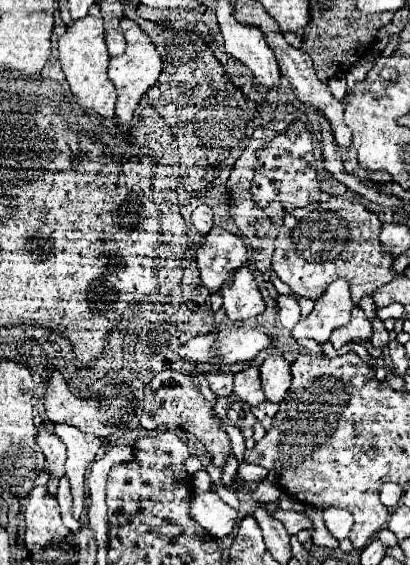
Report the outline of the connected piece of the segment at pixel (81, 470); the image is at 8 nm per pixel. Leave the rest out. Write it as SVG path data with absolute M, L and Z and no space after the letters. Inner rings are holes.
M56 425L54 433L68 447L66 475L72 485L74 513L76 513L76 517L80 517L84 511L84 473L86 473L86 467L96 459L104 441L92 433L80 433L72 425Z

